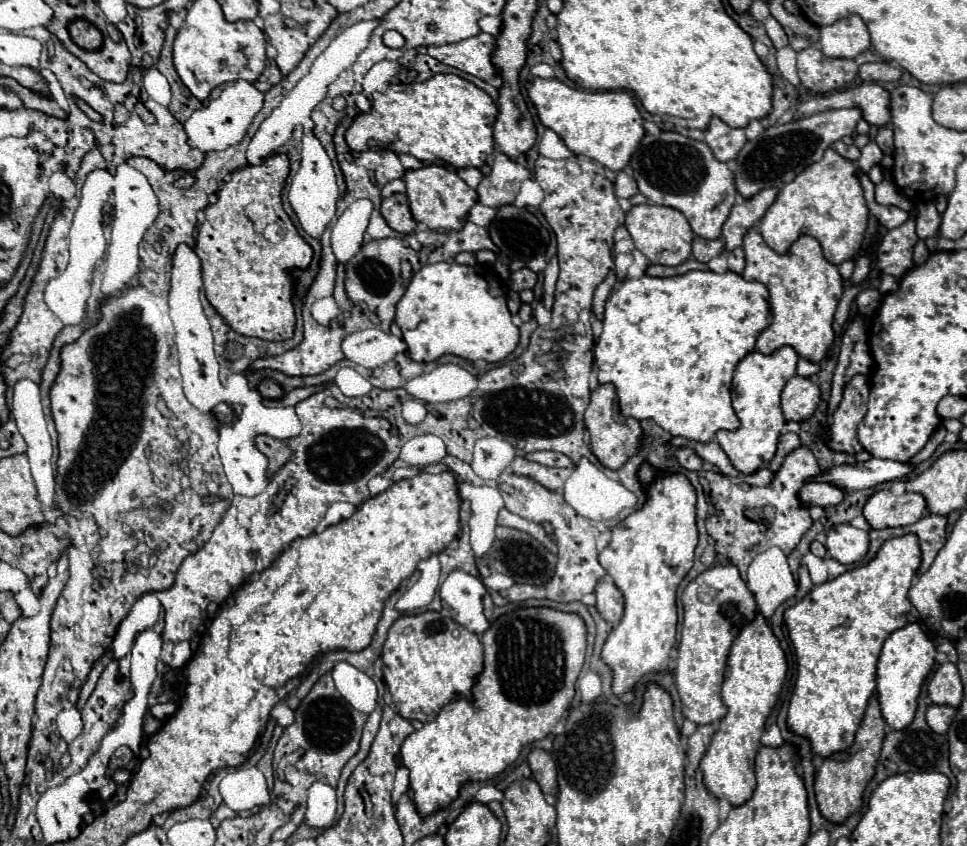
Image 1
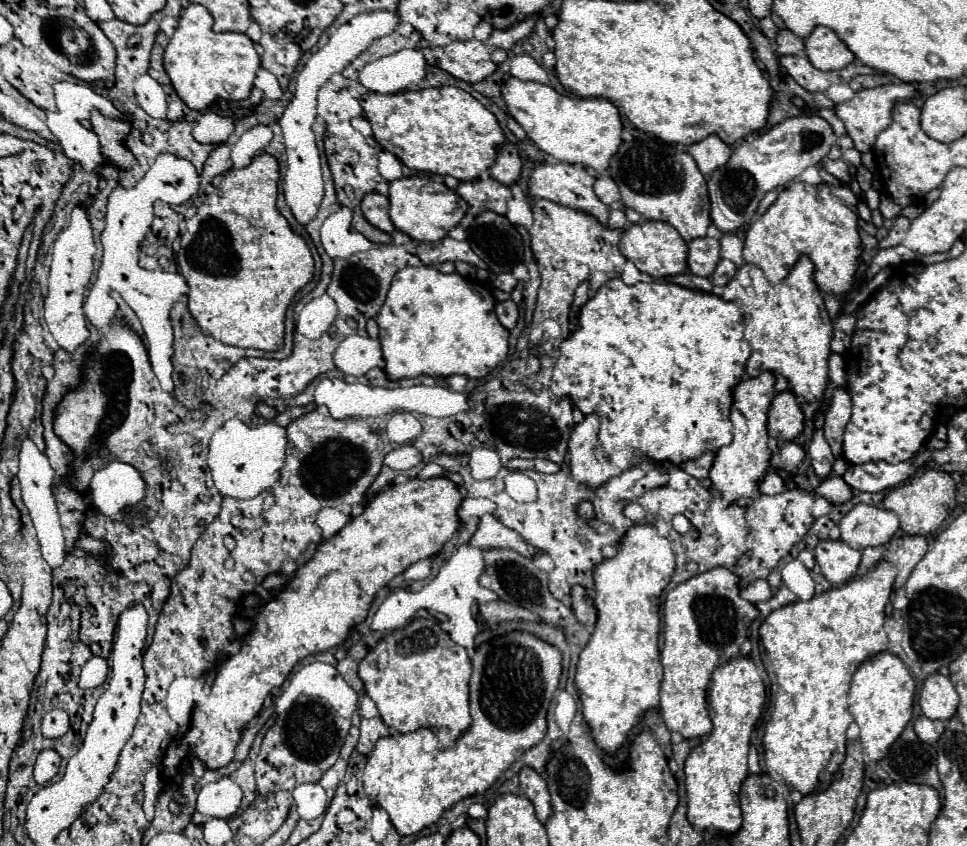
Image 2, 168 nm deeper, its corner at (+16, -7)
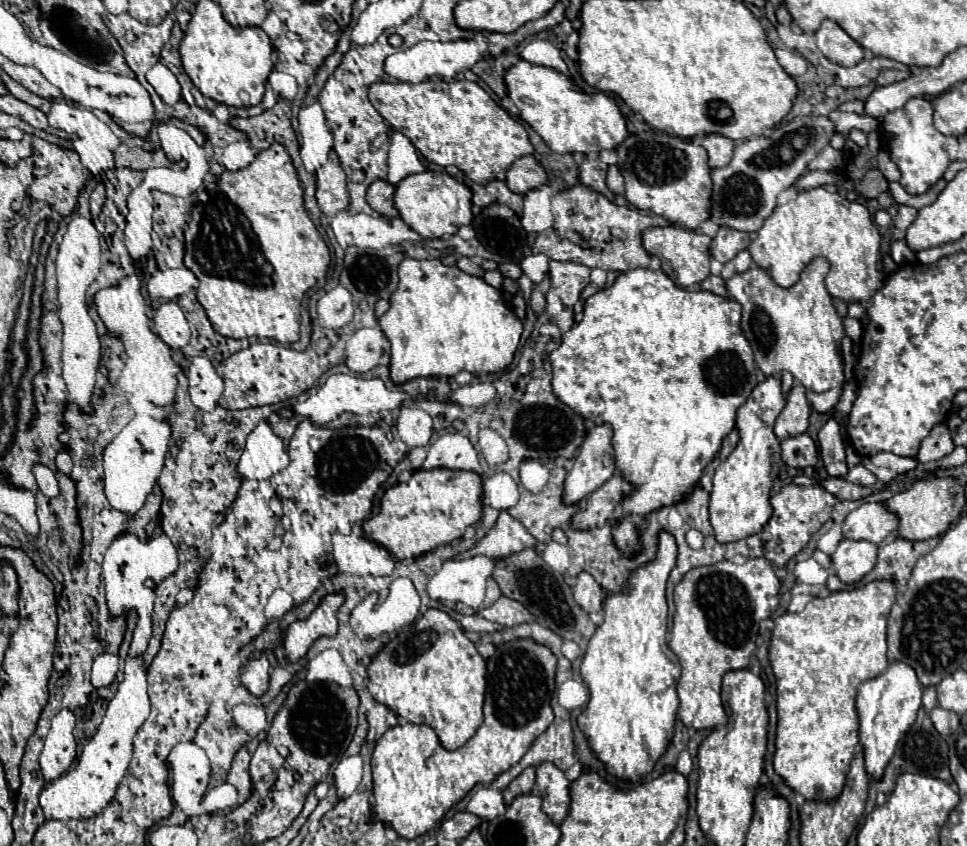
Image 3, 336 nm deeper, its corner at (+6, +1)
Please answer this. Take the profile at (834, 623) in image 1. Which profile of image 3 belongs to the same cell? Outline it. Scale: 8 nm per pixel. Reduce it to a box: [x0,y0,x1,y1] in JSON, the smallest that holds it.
[768,583,896,801]

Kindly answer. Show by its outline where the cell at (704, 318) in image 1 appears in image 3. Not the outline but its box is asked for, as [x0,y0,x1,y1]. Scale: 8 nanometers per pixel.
[550,269,758,557]

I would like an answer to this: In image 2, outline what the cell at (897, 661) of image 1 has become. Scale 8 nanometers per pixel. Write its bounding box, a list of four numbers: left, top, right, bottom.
[850,651,916,759]

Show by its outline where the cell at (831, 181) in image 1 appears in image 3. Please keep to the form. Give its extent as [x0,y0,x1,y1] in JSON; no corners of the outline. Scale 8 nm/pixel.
[748,187,885,303]

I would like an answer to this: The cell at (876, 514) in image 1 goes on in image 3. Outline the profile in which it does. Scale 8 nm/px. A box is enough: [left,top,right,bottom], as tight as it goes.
[842,503,898,543]

